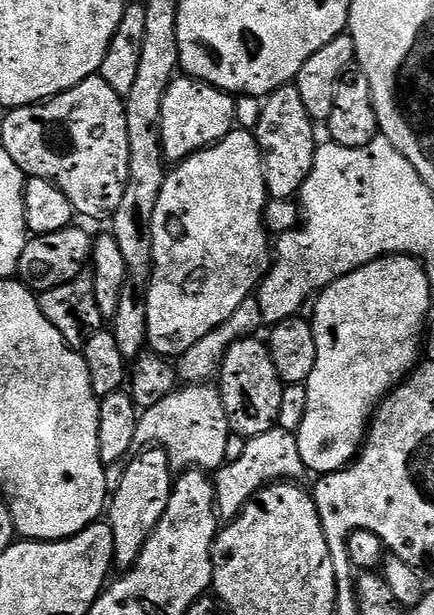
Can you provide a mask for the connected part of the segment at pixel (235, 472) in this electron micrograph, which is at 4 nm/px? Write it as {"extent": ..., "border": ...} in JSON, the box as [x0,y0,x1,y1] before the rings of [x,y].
{"extent":[215,427,307,521],"border":[[[275,427],[264,434],[251,436],[244,449],[244,455],[238,462],[232,465],[225,464],[215,474],[217,514],[223,520],[231,521],[262,488],[275,482],[297,482],[304,475],[307,476],[307,473],[293,432]]]}

